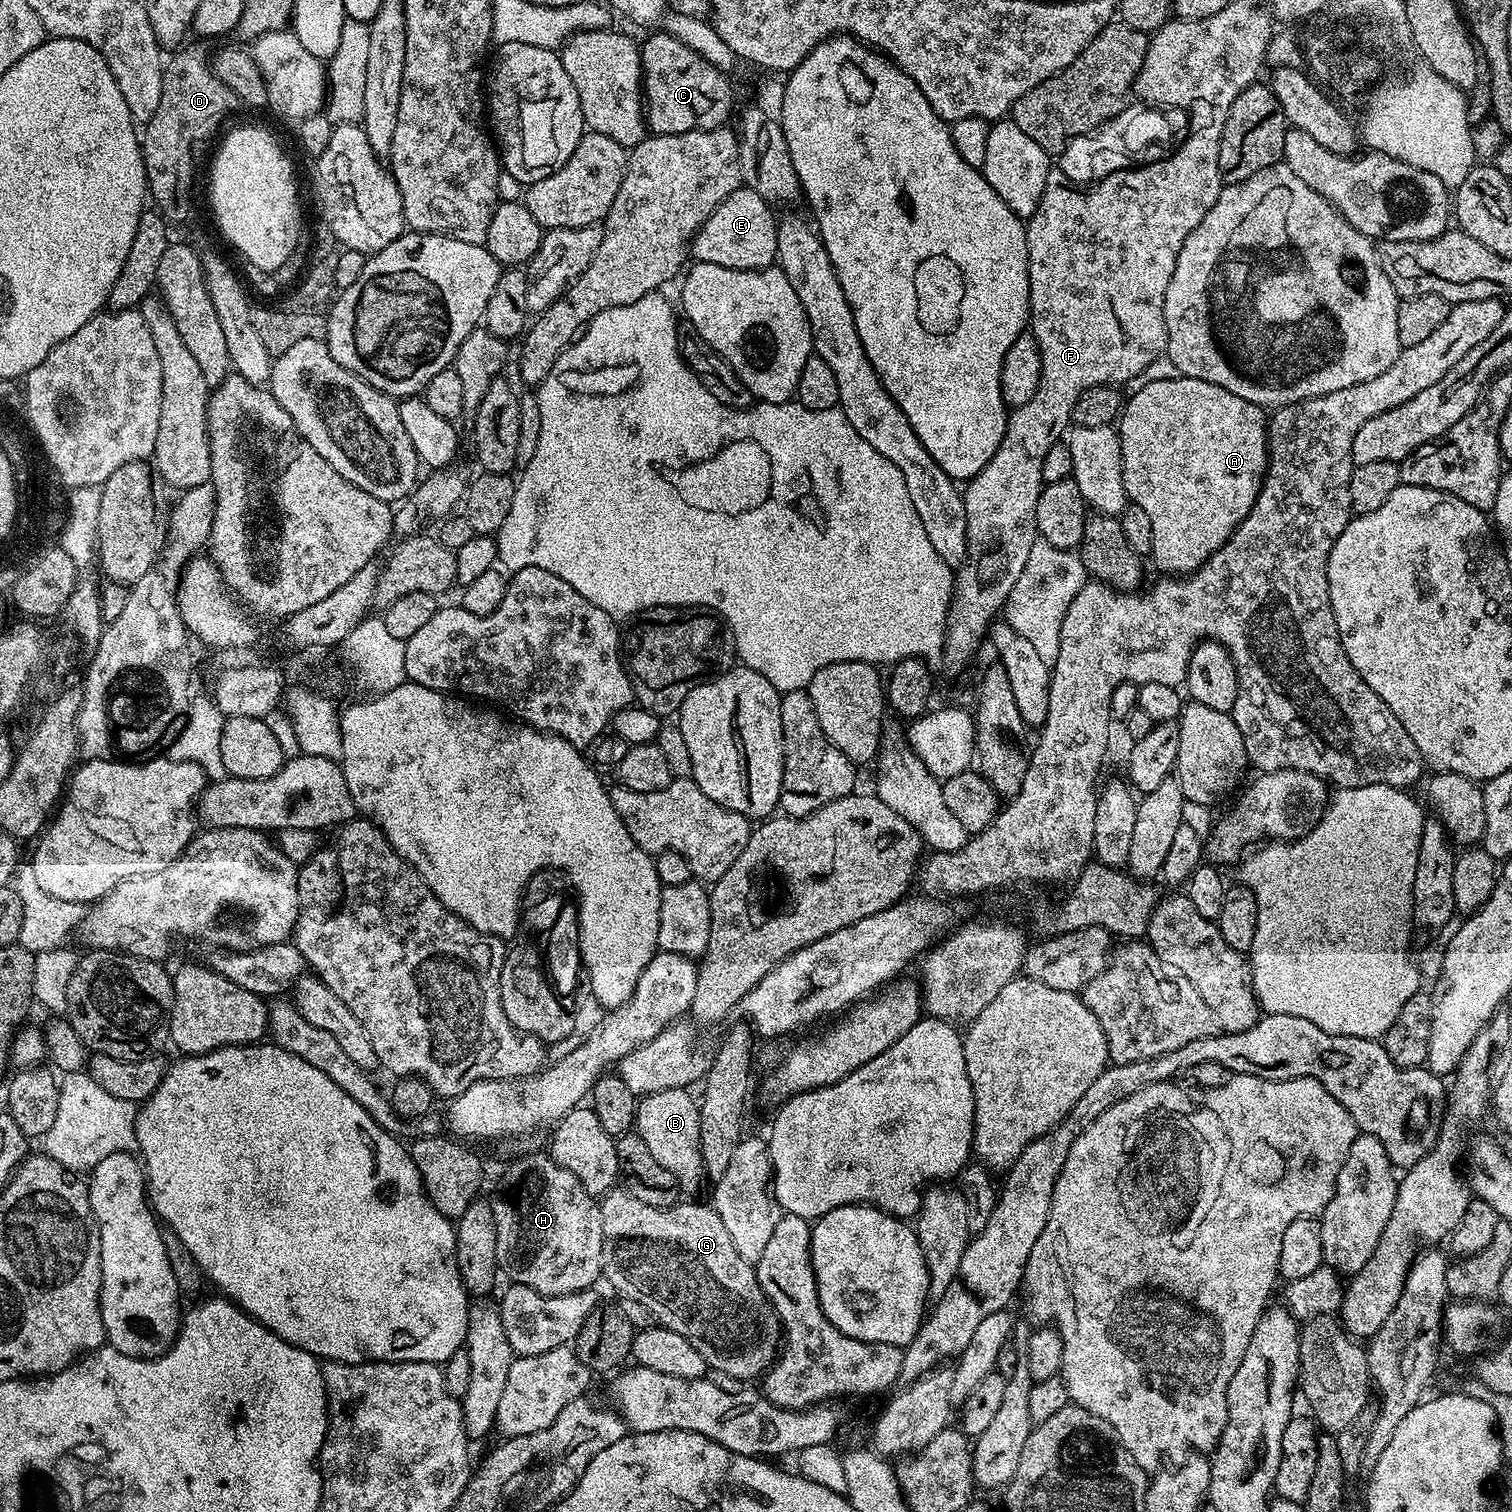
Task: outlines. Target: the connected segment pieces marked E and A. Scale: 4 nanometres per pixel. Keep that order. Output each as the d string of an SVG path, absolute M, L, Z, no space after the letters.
M741 186L734 190L720 203L720 207L706 218L704 225L696 231L696 235L690 241L690 256L693 261L714 266L730 266L734 270L754 270L755 268L770 268L777 263L776 251L778 250L778 238L776 226L777 213L772 213L767 200L762 199L753 188Z
M1178 375L1176 378L1166 378L1165 381L1151 382L1138 393L1129 395L1118 417L1118 431L1122 446L1122 482L1126 486L1126 494L1131 503L1142 506L1143 512L1150 517L1151 528L1154 529L1151 563L1156 563L1160 574L1171 574L1173 577L1197 572L1232 537L1234 530L1244 521L1246 514L1250 514L1258 498L1268 467L1268 430L1265 409L1259 404L1246 402L1246 398L1238 398L1238 394L1230 394L1230 390L1222 390L1222 386L1214 386L1214 382L1202 382L1198 378Z

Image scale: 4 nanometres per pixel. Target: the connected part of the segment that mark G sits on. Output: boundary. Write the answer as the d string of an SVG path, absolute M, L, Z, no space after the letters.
M613 1190L607 1193L599 1201L600 1216L604 1219L602 1222L604 1241L602 1242L602 1262L600 1263L603 1279L605 1281L608 1279L608 1284L617 1292L617 1297L642 1302L642 1306L646 1306L646 1310L650 1310L652 1317L659 1321L663 1327L682 1334L682 1338L686 1338L686 1342L690 1342L690 1346L694 1346L694 1350L698 1350L698 1354L702 1354L702 1358L707 1362L713 1373L721 1372L733 1381L752 1382L748 1380L754 1379L755 1376L756 1379L763 1377L764 1373L772 1367L778 1355L778 1349L782 1344L780 1318L758 1282L755 1267L748 1264L746 1258L742 1258L742 1254L738 1254L738 1250L734 1250L734 1241L730 1239L730 1234L726 1230L722 1218L717 1214L715 1207L709 1206L707 1203L705 1203L706 1205L684 1203L677 1202L670 1208L655 1208L654 1206L646 1206L646 1202L638 1202L638 1198L634 1198L630 1193L623 1190Z

